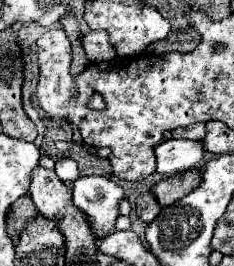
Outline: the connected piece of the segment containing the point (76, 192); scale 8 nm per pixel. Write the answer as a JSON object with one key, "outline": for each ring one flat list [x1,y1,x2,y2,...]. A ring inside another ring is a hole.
{"outline":[[79,177,73,181,73,203,85,213,95,239,103,239,115,229,119,203,125,199,123,189,107,177]]}

